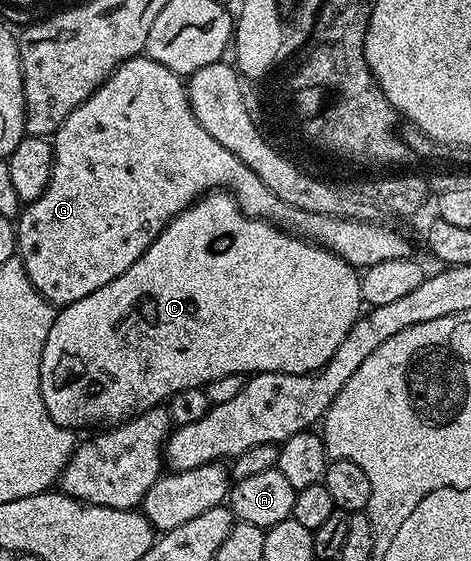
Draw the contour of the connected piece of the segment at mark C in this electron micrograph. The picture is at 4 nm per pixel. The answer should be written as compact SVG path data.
M211 191L173 217L148 251L144 251L144 255L140 255L140 259L136 259L124 275L92 291L92 295L84 295L84 299L76 299L76 303L63 305L55 312L52 331L48 331L40 359L40 395L48 415L60 427L71 431L105 431L115 425L123 425L139 413L159 408L169 402L176 391L201 389L216 379L224 379L224 375L317 373L328 363L328 359L332 359L332 355L336 355L336 347L344 343L344 335L348 335L348 331L358 322L363 309L360 273L353 265L337 257L331 249L307 241L277 224L263 221L261 217L249 217L229 192Z

